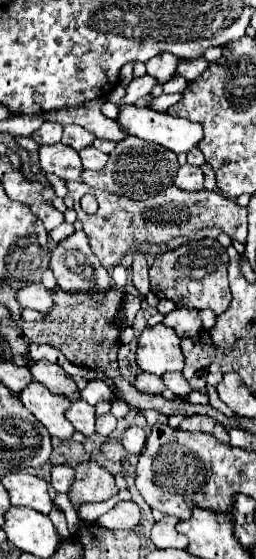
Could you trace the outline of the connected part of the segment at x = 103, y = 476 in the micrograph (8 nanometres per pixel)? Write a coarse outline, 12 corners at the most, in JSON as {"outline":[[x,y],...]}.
{"outline":[[80,462],[68,490],[74,508],[118,494],[100,462]]}

